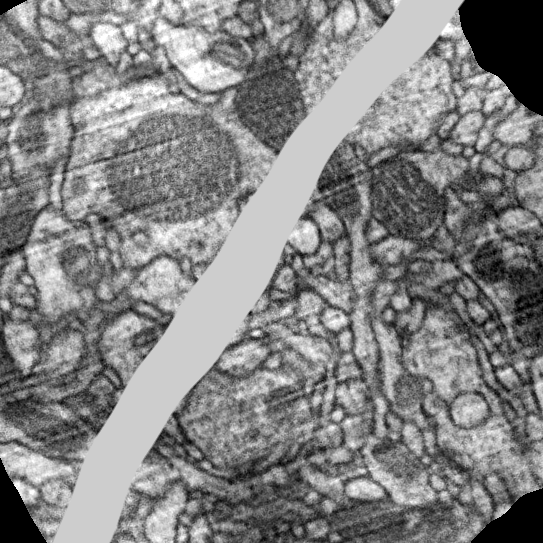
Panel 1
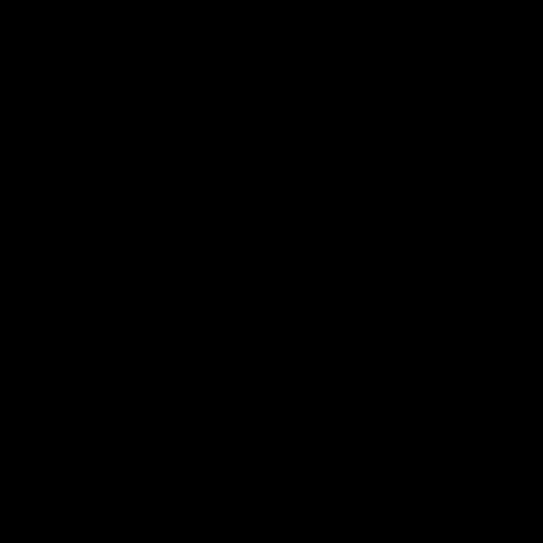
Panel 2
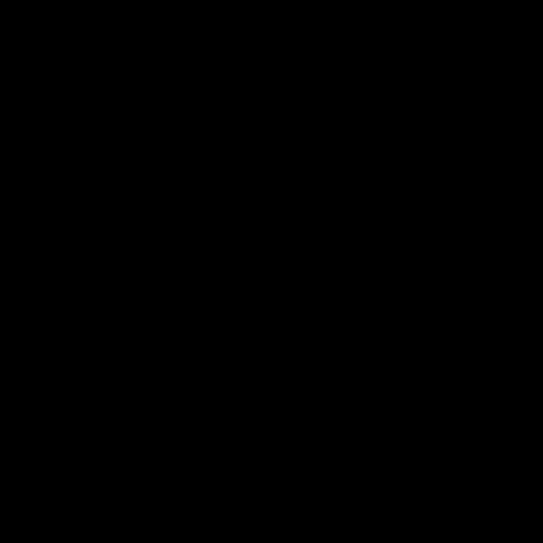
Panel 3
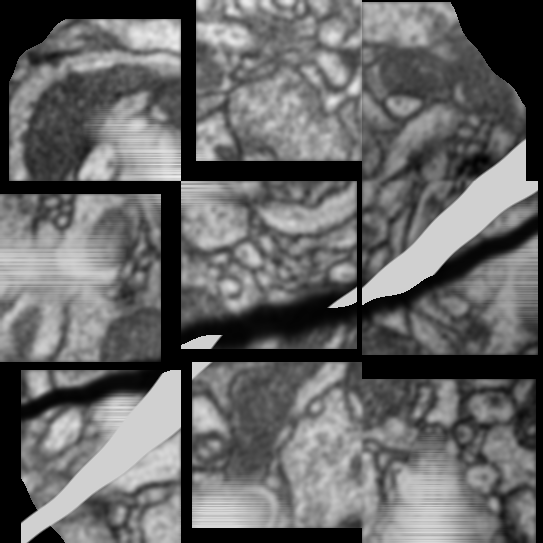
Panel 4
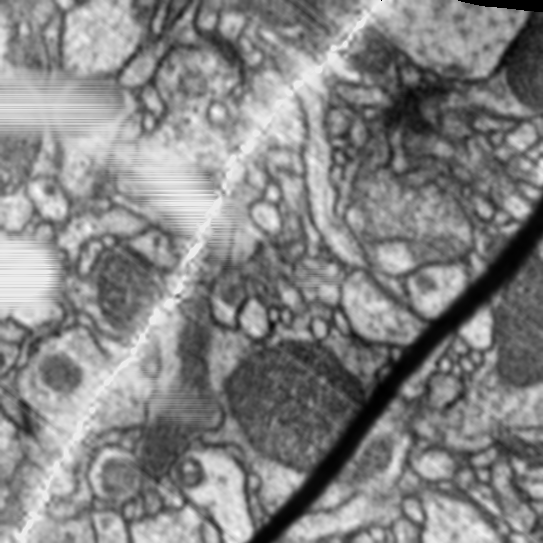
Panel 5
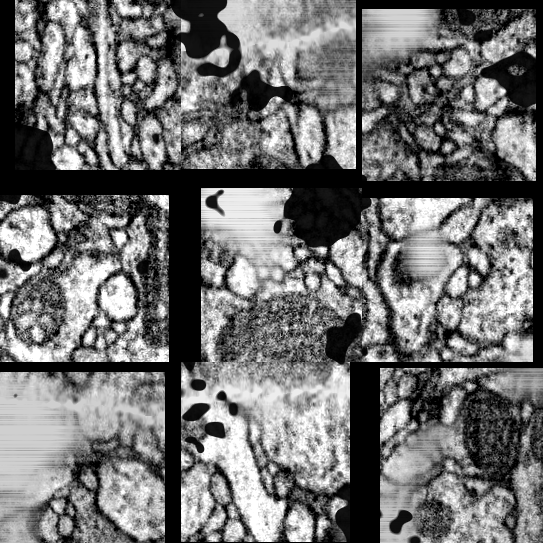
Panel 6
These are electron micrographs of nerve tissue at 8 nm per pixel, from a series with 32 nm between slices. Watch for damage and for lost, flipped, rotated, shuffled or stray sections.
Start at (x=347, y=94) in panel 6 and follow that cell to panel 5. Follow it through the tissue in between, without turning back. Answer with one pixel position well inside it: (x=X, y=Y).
(x=153, y=505)

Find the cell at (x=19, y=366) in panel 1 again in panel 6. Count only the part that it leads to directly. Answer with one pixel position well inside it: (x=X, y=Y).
(x=118, y=296)

